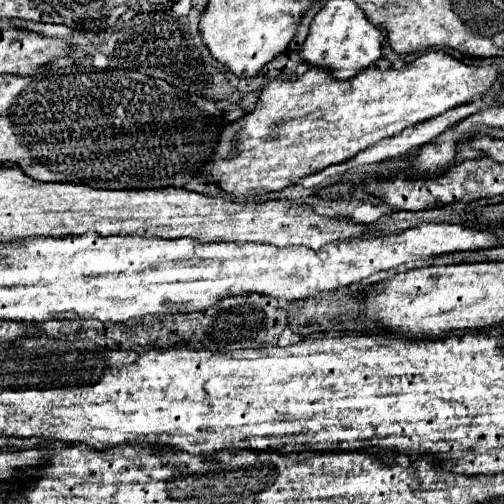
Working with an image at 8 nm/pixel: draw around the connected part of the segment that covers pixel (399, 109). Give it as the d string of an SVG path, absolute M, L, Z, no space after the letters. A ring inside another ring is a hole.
M430 51L402 69L380 69L376 65L356 73L350 79L336 79L332 71L322 67L310 67L296 81L274 79L262 89L256 109L246 117L224 127L216 155L204 169L204 177L212 177L220 189L228 195L264 195L280 191L300 177L322 171L328 165L352 159L356 153L370 145L400 135L404 129L420 125L432 117L438 117L458 105L468 103L472 97L484 95L498 79L498 65L466 65L444 51Z

